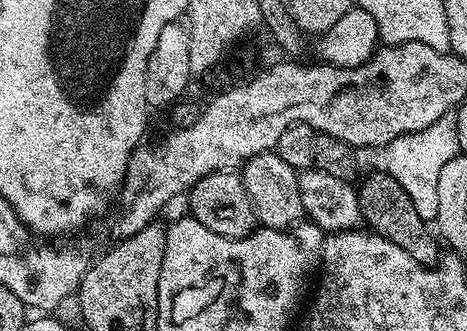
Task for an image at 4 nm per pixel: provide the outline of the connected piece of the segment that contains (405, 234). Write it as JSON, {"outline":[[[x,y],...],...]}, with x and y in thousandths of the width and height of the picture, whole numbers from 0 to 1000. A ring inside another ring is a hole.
{"outline":[[[827,517],[812,520],[792,526],[779,550],[773,544],[762,577],[777,677],[812,716],[835,722],[844,746],[861,746],[861,758],[869,758],[869,770],[878,770],[878,782],[887,782],[895,798],[919,807],[936,798],[946,764],[944,731],[908,671],[904,650],[895,650],[887,613],[878,613],[878,589],[861,577],[852,541],[844,541]]]}

